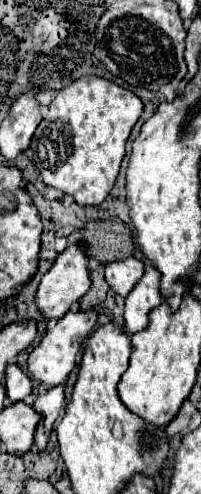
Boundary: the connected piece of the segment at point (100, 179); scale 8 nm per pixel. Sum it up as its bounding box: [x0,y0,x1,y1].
[32,76,142,206]

